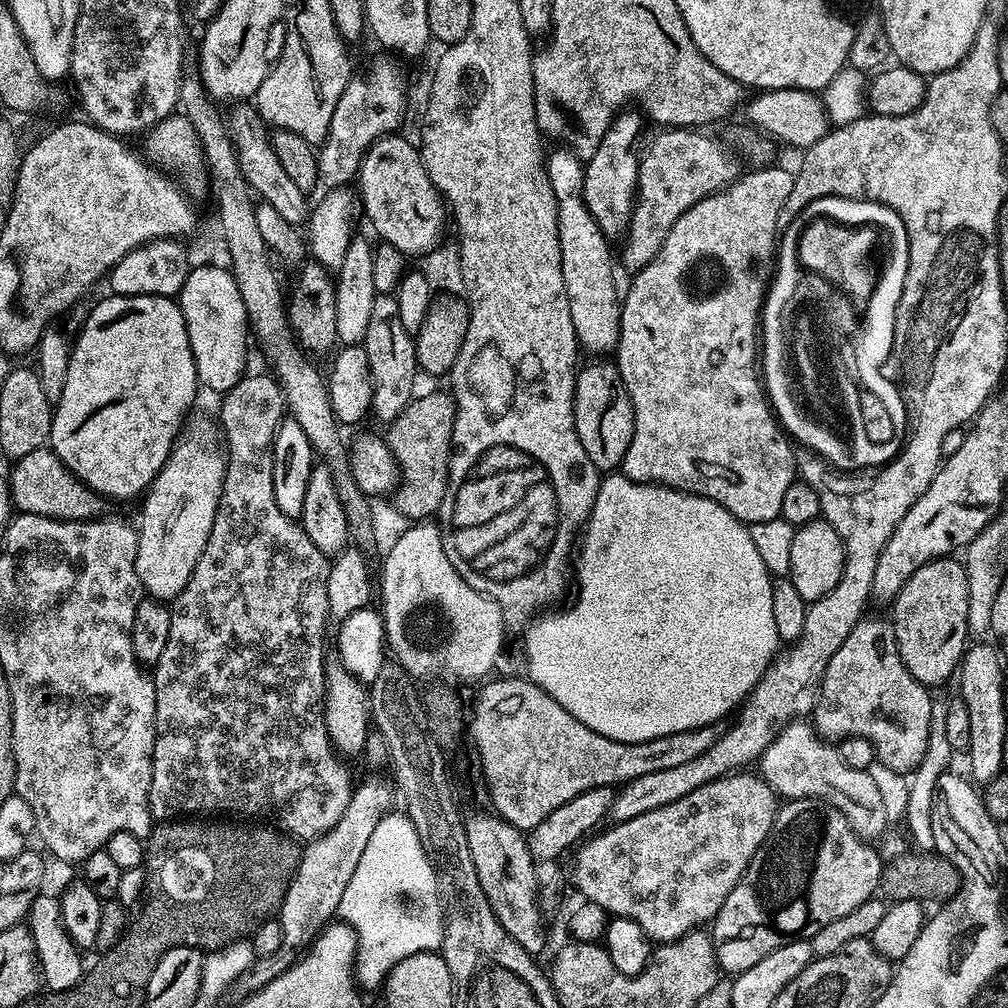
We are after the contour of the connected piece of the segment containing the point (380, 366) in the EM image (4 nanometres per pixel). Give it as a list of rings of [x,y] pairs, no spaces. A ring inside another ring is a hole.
[[[377,295],[374,311],[370,313],[370,326],[366,326],[363,346],[366,358],[370,358],[372,375],[371,415],[376,415],[385,422],[394,421],[413,400],[412,387],[416,384],[416,376],[418,377],[416,341],[413,333],[408,332],[406,326],[402,326],[402,318],[398,318],[398,302],[395,295]]]

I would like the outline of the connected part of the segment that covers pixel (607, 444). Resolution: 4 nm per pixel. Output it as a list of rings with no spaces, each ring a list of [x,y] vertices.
[[[596,358],[593,364],[588,364],[576,373],[574,386],[574,426],[578,430],[578,442],[582,442],[582,450],[586,450],[586,458],[594,462],[601,473],[608,474],[619,469],[626,458],[626,450],[630,450],[630,442],[634,438],[634,406],[630,394],[620,377],[620,370],[608,358]]]

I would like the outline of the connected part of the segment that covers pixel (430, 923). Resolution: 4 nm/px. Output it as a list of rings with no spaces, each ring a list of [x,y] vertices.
[[[393,810],[382,818],[382,822],[378,822],[354,875],[346,885],[346,894],[342,894],[338,913],[339,919],[356,931],[354,971],[361,989],[379,989],[399,960],[419,952],[436,952],[443,945],[446,908],[444,912],[444,904],[440,901],[440,880],[436,877],[436,868],[431,859],[433,857],[420,840],[412,819],[403,811]]]

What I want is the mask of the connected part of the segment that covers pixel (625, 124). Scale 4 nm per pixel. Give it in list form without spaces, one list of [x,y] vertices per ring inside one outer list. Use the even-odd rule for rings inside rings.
[[[632,110],[622,112],[612,121],[610,130],[602,138],[594,158],[584,164],[584,201],[604,237],[619,241],[628,231],[636,198],[636,180],[640,176],[641,157],[636,156],[636,143],[640,140],[639,115]]]

